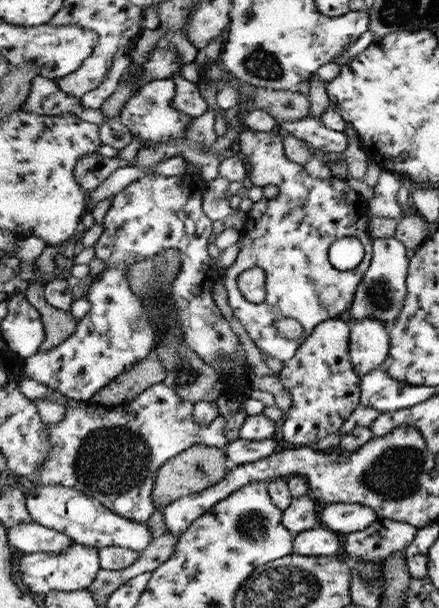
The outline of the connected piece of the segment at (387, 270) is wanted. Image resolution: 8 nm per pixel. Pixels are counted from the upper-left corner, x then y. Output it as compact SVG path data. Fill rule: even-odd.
M395 237L374 239L371 266L369 266L363 281L357 287L355 298L351 302L351 321L369 318L379 319L387 326L397 322L407 300L407 277L410 263L410 251L405 249L403 242L396 241Z

